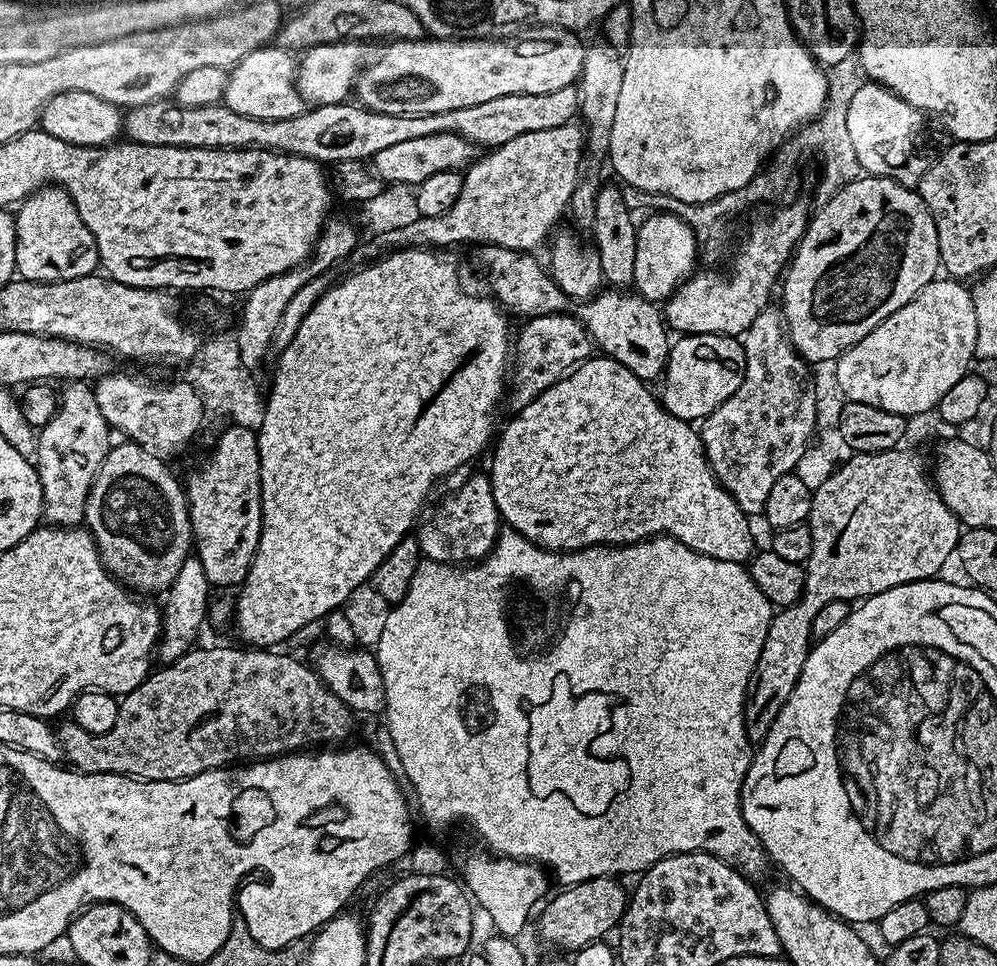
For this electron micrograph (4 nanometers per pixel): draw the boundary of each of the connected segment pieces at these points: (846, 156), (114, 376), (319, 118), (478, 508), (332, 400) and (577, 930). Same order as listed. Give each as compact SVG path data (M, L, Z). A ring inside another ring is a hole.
M855 53L842 58L840 62L829 65L825 71L825 76L827 78L827 98L819 115L789 135L775 149L759 174L752 178L746 186L742 186L739 190L732 190L728 194L720 195L710 202L690 204L669 196L654 195L638 190L637 187L623 185L621 191L627 208L633 212L638 212L640 208L667 211L686 221L695 235L701 263L705 267L712 268L719 265L716 263L721 260L724 252L724 244L721 240L726 236L726 221L758 204L772 202L782 197L794 178L798 168L798 160L808 152L818 153L824 164L822 181L816 188L815 203L817 205L825 204L839 190L844 189L850 182L858 180L862 174L860 164L855 157L854 146L851 145L850 134L847 131L847 111L850 108L851 99L855 97L855 92L860 90L866 82L860 57Z
M116 370L101 376L94 387L102 418L106 418L109 428L117 433L125 432L129 441L142 445L161 458L169 458L182 451L192 439L196 440L202 428L200 423L206 420L202 402L188 382L151 384L148 380L139 380Z
M575 87L550 90L550 94L506 94L502 98L490 98L490 102L478 102L478 106L466 106L462 110L442 110L442 114L382 114L372 112L356 102L345 102L308 106L304 111L294 114L294 118L277 120L246 118L246 114L234 114L234 110L230 110L223 102L183 108L181 104L162 99L125 111L122 116L122 132L134 144L183 148L271 148L274 152L289 152L295 156L318 160L324 166L336 166L342 160L371 161L379 151L386 150L389 146L413 138L426 138L426 134L458 134L474 146L495 146L510 142L510 138L518 138L518 134L526 134L530 130L554 130L554 126L571 124L577 116L578 92Z
M487 475L470 477L460 492L446 497L430 512L419 521L414 535L420 543L421 557L439 564L467 566L483 560L492 553L496 537L502 531L500 511L494 502L492 482Z
M427 247L402 248L381 256L375 262L365 263L345 280L337 279L330 291L318 298L310 314L302 318L298 334L294 334L286 350L279 353L277 360L280 361L272 376L272 389L266 392L263 401L264 417L256 438L260 451L260 501L264 524L260 528L256 557L243 584L239 585L240 597L237 595L234 600L234 628L240 631L245 645L260 650L280 646L283 640L290 639L307 624L323 621L328 613L345 605L356 587L369 583L375 577L376 567L386 554L390 554L390 550L394 550L394 546L398 546L398 542L417 527L436 480L470 463L487 446L488 439L489 444L493 439L492 415L500 399L503 396L505 399L506 373L510 368L509 317L491 295L471 296L464 292L455 262L444 256L447 255Z
M599 876L590 878L586 882L567 885L560 890L564 892L558 893L556 897L553 895L539 909L539 912L541 911L540 936L552 947L549 949L572 948L571 950L579 950L596 940L604 940L607 932L611 928L613 931L619 925L628 905L629 889L627 887L624 889L618 881L616 876Z

